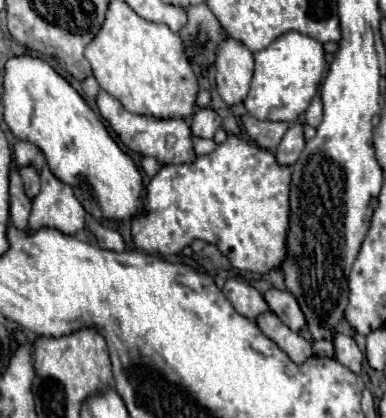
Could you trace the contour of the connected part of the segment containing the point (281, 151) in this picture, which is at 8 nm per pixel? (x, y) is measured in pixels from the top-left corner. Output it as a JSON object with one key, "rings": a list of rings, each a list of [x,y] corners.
{"rings":[[[294,122],[288,132],[284,134],[280,146],[278,146],[278,152],[276,152],[276,158],[280,164],[284,166],[290,166],[298,160],[300,152],[304,148],[304,132],[302,132],[302,124]]]}

